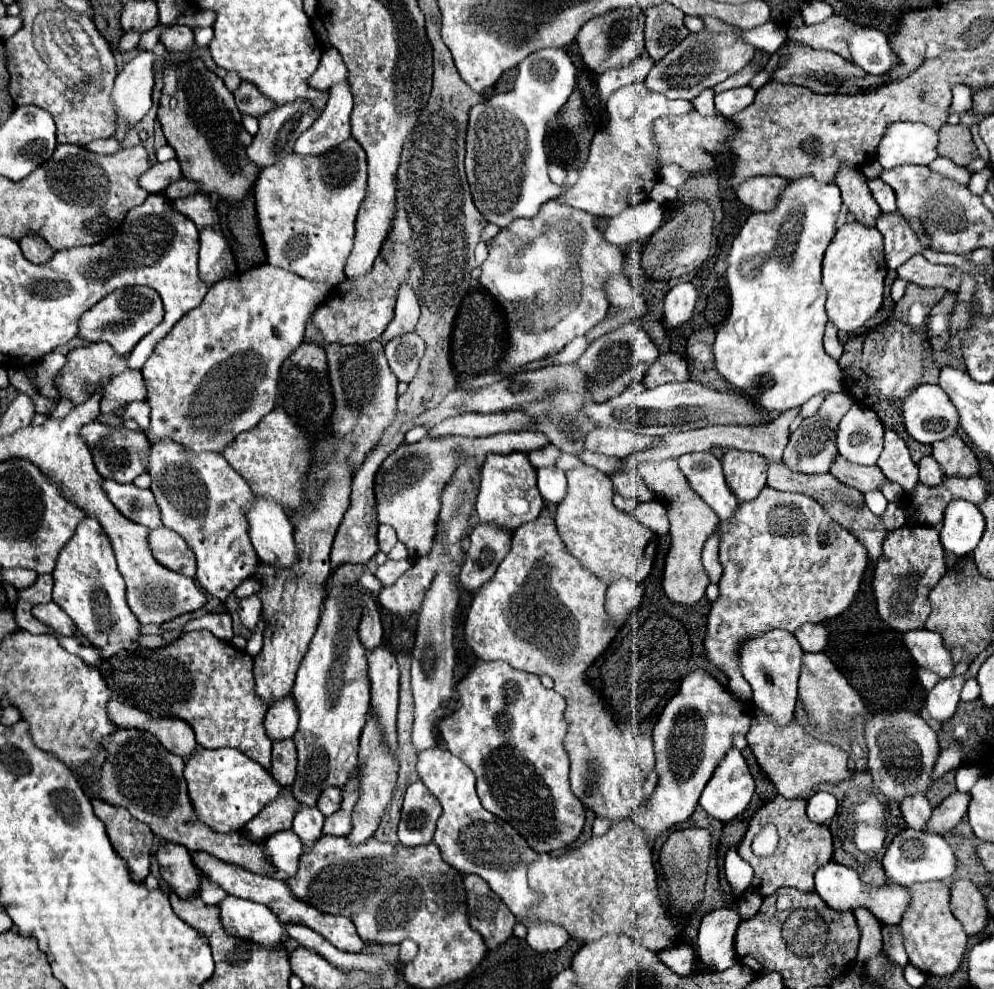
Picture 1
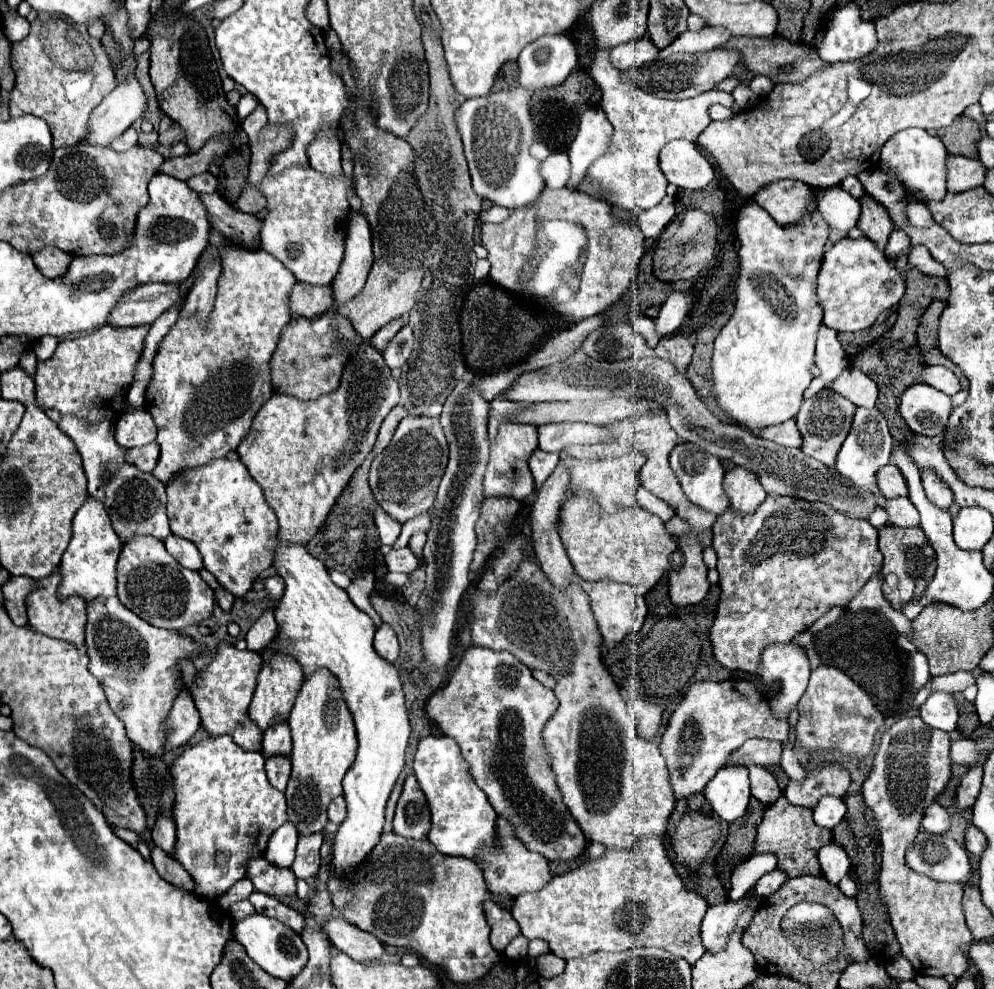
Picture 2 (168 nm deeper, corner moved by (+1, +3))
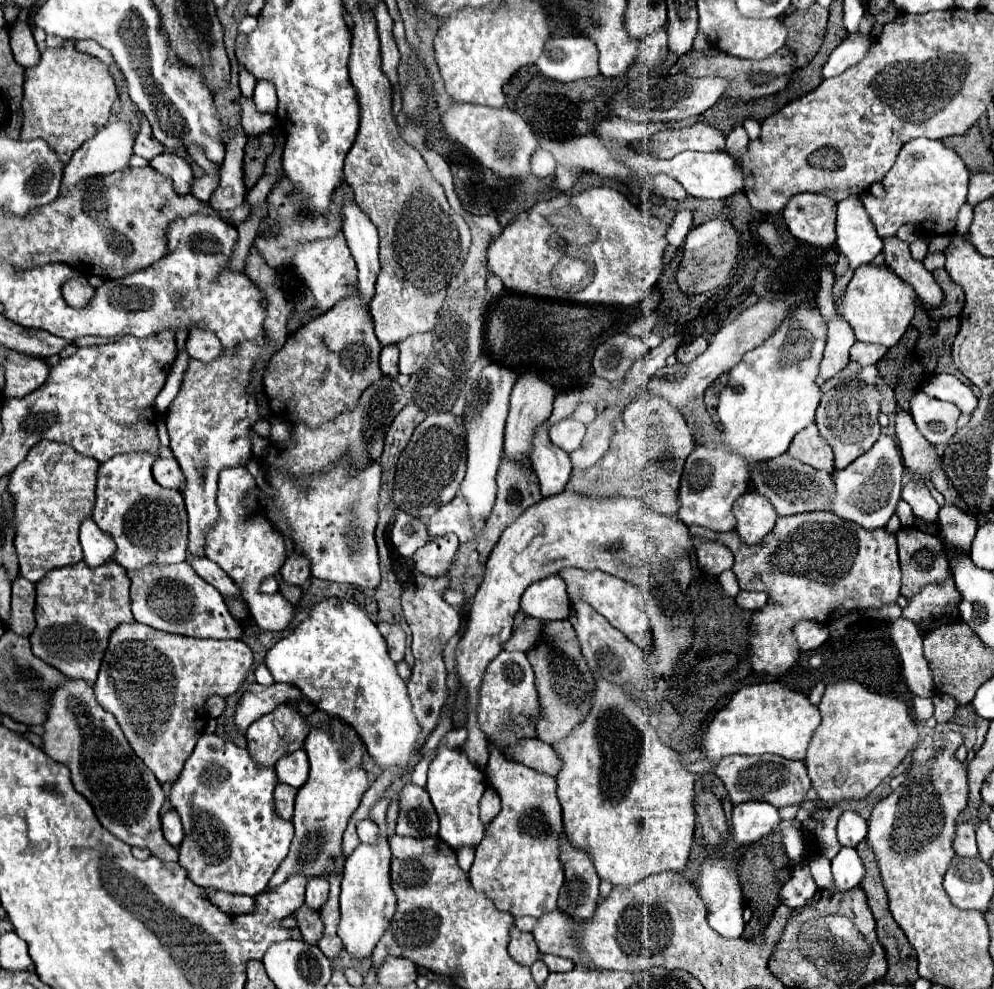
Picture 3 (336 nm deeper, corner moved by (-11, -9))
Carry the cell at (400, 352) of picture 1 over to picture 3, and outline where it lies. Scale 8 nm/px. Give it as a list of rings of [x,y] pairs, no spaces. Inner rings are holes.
[[[413,334],[399,342],[399,372],[415,374],[433,350],[433,334]]]

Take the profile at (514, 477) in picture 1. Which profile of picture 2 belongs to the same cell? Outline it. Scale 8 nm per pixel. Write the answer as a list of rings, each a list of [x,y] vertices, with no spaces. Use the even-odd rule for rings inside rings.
[[[503,396],[491,402],[489,414],[489,442],[491,458],[485,472],[485,496],[487,498],[515,498],[519,502],[529,500],[535,494],[535,480],[529,470],[529,456],[537,450],[537,428],[531,424],[511,424],[507,416],[525,408],[527,404],[513,404]]]

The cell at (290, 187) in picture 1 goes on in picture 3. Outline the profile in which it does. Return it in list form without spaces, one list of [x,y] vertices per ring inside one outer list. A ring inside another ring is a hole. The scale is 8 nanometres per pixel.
[[[343,234],[329,240],[313,240],[309,244],[299,244],[291,266],[297,278],[311,290],[317,308],[323,312],[333,308],[339,300],[357,292],[357,266],[347,248],[347,242],[343,240]]]

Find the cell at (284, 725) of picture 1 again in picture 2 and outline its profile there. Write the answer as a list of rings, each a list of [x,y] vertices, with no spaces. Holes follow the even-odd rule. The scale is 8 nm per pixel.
[[[287,722],[275,724],[267,728],[263,734],[263,756],[275,756],[275,754],[283,756],[291,754],[291,730]]]

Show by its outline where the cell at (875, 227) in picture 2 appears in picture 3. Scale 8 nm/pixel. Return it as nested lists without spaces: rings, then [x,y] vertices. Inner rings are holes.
[[[897,236],[883,238],[883,256],[885,264],[909,286],[913,286],[915,294],[927,308],[937,308],[943,302],[943,290],[939,288],[933,274],[917,260],[911,258],[909,244],[901,242]]]

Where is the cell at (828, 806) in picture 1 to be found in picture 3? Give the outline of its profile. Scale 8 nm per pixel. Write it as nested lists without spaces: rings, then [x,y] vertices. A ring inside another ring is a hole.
[[[845,810],[837,822],[837,838],[841,846],[857,846],[867,836],[867,822],[857,812]]]

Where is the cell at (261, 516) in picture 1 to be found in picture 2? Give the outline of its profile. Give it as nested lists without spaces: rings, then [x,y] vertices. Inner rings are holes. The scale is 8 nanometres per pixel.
[[[275,536],[275,548],[273,548],[273,568],[285,582],[285,594],[275,610],[275,620],[279,624],[279,634],[267,648],[283,648],[285,654],[293,656],[301,666],[305,676],[311,674],[317,668],[329,668],[343,690],[345,702],[353,714],[355,728],[357,728],[357,740],[359,740],[359,750],[353,766],[343,778],[343,796],[347,802],[347,818],[341,822],[337,830],[337,838],[333,844],[333,866],[337,872],[349,872],[359,864],[371,848],[379,842],[383,824],[385,824],[385,804],[395,788],[395,782],[403,770],[405,764],[405,748],[407,740],[411,734],[409,728],[409,718],[405,710],[405,696],[401,690],[401,680],[393,664],[387,660],[379,658],[373,650],[373,634],[375,626],[371,618],[355,608],[355,604],[349,600],[347,592],[339,586],[335,586],[329,578],[329,570],[325,568],[323,562],[319,562],[315,556],[307,552],[303,544],[293,544],[293,542],[283,542],[281,538]]]

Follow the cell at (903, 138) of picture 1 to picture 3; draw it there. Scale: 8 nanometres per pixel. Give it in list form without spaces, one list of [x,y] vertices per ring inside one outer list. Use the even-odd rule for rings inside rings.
[[[915,138],[911,142],[907,142],[899,156],[895,166],[885,174],[883,178],[883,186],[885,186],[885,196],[877,198],[877,196],[861,196],[865,210],[871,218],[871,222],[877,228],[877,234],[881,238],[887,236],[895,236],[895,232],[899,230],[899,226],[903,224],[911,224],[915,226],[919,236],[939,236],[939,234],[949,234],[955,232],[955,218],[959,208],[967,202],[967,184],[969,184],[969,174],[965,168],[965,162],[961,160],[961,156],[943,146],[939,140],[929,140],[929,138]]]

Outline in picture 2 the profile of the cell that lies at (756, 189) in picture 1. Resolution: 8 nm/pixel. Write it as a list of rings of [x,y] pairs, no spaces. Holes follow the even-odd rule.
[[[779,180],[763,186],[753,200],[779,224],[795,224],[811,208],[813,190],[799,180]]]

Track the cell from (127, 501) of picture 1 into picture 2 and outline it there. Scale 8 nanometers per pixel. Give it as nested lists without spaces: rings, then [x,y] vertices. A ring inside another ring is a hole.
[[[61,414],[57,426],[75,442],[83,458],[87,490],[105,504],[105,510],[121,542],[127,542],[135,534],[151,534],[159,540],[165,540],[171,534],[165,514],[165,484],[159,482],[153,474],[145,474],[125,462],[125,448],[115,442],[115,420],[103,418],[99,424],[87,424],[87,420],[73,414]]]

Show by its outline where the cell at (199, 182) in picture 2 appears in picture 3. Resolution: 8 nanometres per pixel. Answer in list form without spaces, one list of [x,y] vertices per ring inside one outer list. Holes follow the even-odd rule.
[[[235,136],[227,144],[227,156],[225,162],[219,168],[219,188],[213,192],[209,204],[219,210],[227,212],[245,202],[245,182],[243,182],[243,148],[245,148],[247,138],[245,136]]]

